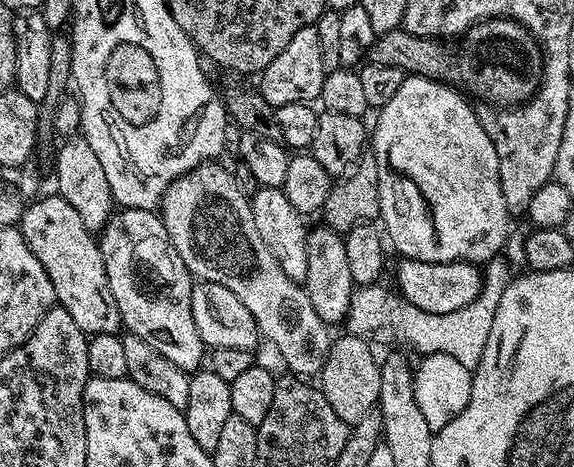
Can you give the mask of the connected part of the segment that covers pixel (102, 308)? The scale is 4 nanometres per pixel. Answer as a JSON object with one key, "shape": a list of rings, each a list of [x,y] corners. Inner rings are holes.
{"shape":[[[61,195],[53,196],[39,196],[23,208],[20,228],[24,239],[28,243],[28,247],[32,247],[32,255],[36,255],[36,259],[40,259],[44,271],[48,271],[48,279],[52,279],[57,304],[66,309],[68,315],[72,315],[72,319],[76,319],[76,327],[83,329],[87,335],[118,333],[123,328],[122,315],[118,310],[116,299],[112,295],[112,287],[108,283],[108,271],[104,267],[99,242],[96,240],[95,234],[90,233],[84,227],[80,215],[76,215],[76,207],[72,207],[72,203],[68,203]]]}

